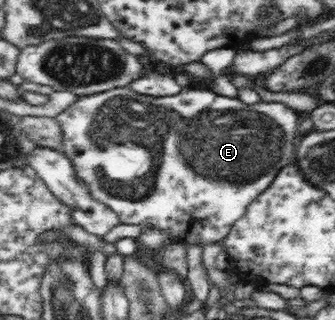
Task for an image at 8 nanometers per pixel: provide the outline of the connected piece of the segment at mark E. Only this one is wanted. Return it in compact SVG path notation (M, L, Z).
M128 86L108 89L101 93L82 96L57 115L55 120L57 120L57 123L61 126L61 132L63 132L63 149L60 152L73 162L77 171L77 178L87 182L94 198L117 213L121 223L160 228L171 236L173 242L179 242L187 249L191 244L204 246L221 241L229 233L230 227L244 215L246 207L254 199L257 199L263 191L269 189L269 184L273 181L276 173L285 164L294 161L293 151L298 146L295 145L295 131L298 131L299 126L299 113L297 111L289 109L283 103L245 105L239 99L225 97L225 95L221 97L221 95L215 95L213 91L205 91L205 89L180 91L171 95L171 97L147 97L147 95L133 91Z

